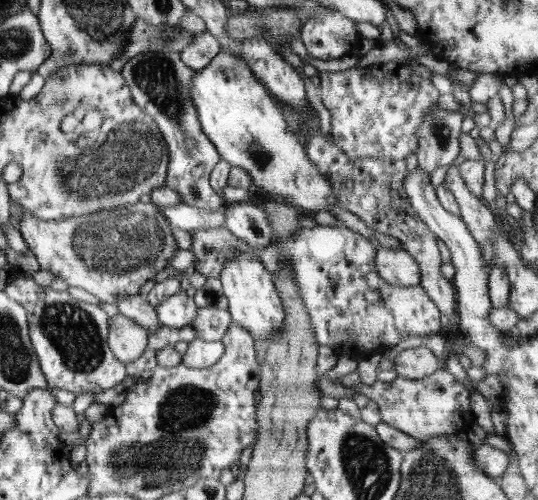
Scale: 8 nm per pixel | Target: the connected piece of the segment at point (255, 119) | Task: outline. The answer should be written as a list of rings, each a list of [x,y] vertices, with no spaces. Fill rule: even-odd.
[[[221,50],[203,69],[196,70],[192,77],[192,100],[197,110],[202,130],[215,145],[220,159],[226,159],[232,167],[242,167],[251,176],[258,191],[281,198],[298,207],[307,216],[319,211],[329,211],[331,204],[338,204],[332,192],[330,179],[321,175],[316,165],[308,158],[308,151],[301,146],[297,135],[291,132],[283,116],[283,110],[273,95],[266,92],[249,66],[230,51]]]

